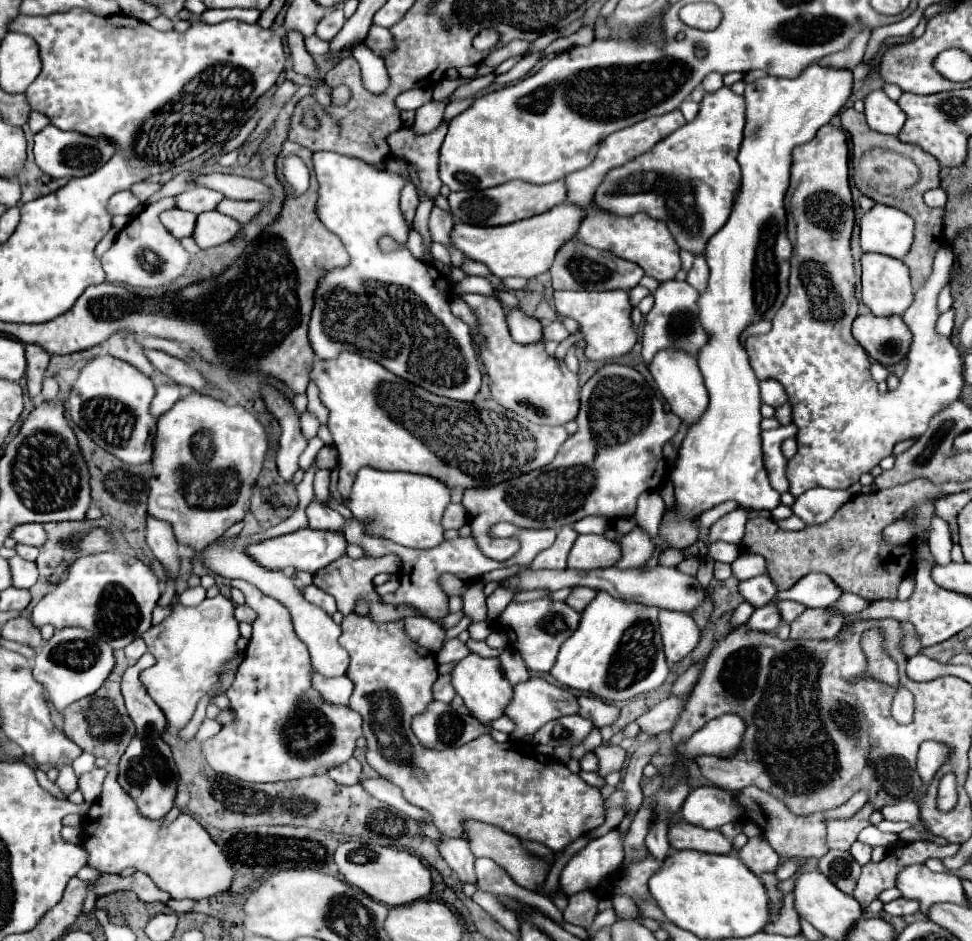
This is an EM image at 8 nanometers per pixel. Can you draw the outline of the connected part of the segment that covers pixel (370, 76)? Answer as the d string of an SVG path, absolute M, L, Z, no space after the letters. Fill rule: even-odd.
M364 43L352 47L352 57L360 63L364 87L370 89L370 93L384 93L390 85L390 79L382 57L374 55L372 49L368 49Z

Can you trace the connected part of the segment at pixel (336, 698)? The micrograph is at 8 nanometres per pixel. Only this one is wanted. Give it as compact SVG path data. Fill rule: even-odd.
M318 673L312 675L312 685L314 689L320 691L320 695L328 701L328 703L336 703L336 705L348 705L350 695L354 691L354 683L348 677L320 677Z

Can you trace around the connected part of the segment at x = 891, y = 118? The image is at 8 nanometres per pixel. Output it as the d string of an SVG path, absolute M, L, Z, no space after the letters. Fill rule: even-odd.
M882 89L868 93L864 97L864 105L866 105L864 115L870 129L878 133L888 133L888 135L896 135L902 129L906 115L898 107L898 103L892 101Z

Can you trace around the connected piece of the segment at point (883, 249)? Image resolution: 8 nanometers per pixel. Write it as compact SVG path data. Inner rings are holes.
M874 205L870 211L866 211L860 217L860 247L862 251L876 251L888 257L902 259L912 245L912 231L914 231L914 221L906 213L888 207L888 205Z

